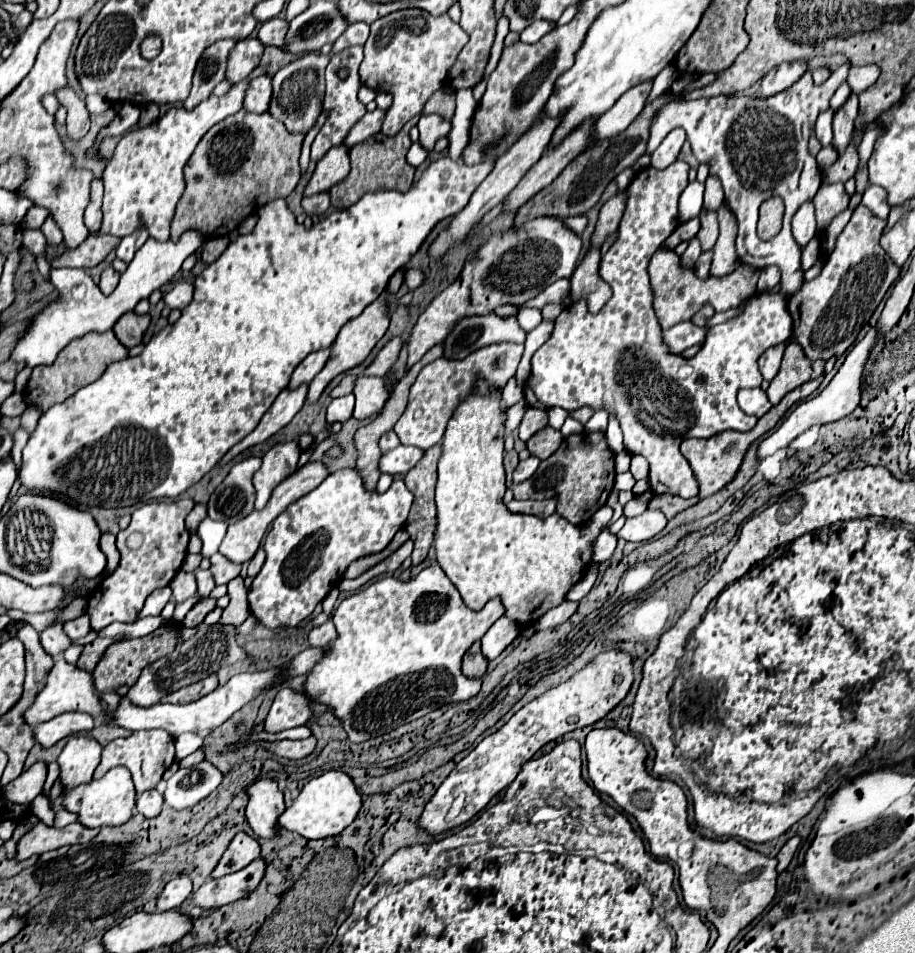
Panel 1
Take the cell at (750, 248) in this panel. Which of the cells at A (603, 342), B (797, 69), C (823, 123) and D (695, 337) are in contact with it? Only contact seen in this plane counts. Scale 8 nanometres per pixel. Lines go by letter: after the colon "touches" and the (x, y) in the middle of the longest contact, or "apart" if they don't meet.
A: touches (780, 294)
B: touches (782, 89)
C: touches (817, 118)
D: apart

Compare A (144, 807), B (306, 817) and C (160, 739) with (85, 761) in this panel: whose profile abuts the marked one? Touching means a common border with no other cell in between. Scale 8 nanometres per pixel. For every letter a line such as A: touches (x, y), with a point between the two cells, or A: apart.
A: apart
B: apart
C: touches (98, 763)

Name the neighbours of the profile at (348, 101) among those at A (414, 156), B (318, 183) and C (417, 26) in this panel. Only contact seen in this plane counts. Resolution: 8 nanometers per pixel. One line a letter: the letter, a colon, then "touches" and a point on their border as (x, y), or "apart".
A: apart
B: touches (329, 149)
C: touches (359, 66)

